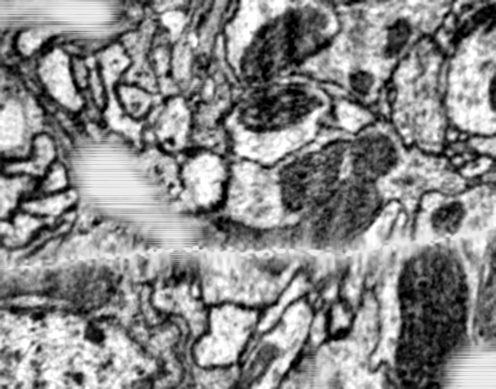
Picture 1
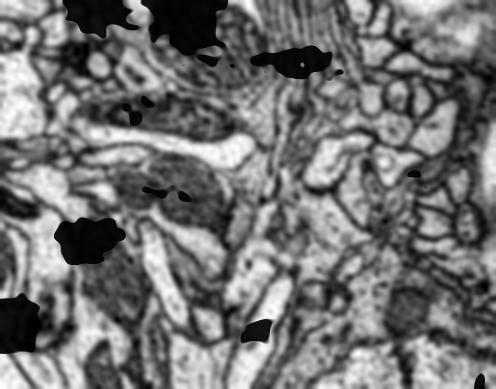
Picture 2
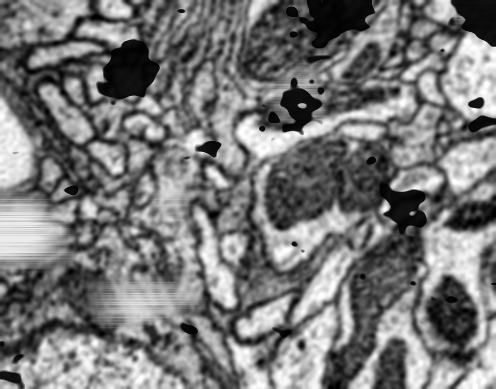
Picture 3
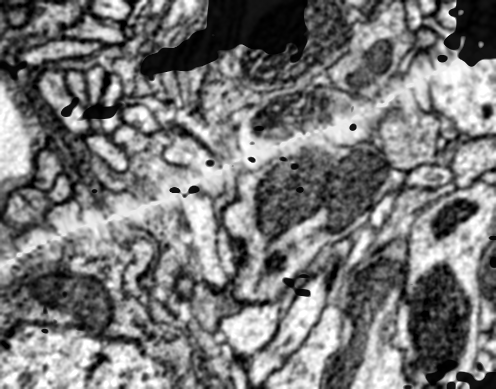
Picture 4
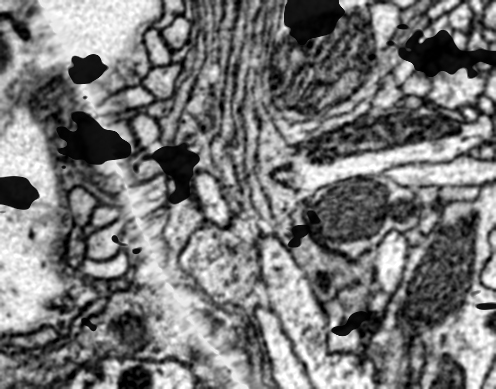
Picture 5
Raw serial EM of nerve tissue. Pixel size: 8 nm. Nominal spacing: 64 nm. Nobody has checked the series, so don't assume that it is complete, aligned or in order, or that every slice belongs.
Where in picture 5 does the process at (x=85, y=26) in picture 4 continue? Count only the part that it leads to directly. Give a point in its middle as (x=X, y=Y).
(x=162, y=80)

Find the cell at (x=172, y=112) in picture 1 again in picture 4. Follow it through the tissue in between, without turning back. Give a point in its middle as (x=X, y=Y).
(x=185, y=150)

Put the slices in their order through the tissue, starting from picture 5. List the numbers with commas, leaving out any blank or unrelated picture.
5, 2, 3, 4, 1

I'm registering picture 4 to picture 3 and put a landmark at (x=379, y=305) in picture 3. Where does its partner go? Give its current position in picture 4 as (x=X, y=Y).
(x=375, y=310)

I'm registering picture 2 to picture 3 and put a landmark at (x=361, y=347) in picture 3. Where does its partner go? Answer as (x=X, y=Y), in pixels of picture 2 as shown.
(x=136, y=370)

